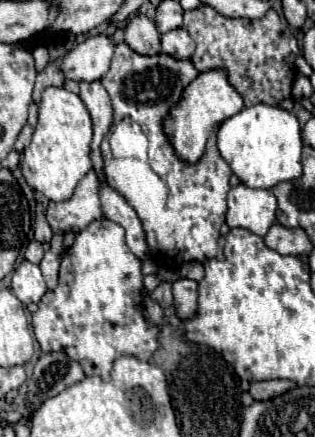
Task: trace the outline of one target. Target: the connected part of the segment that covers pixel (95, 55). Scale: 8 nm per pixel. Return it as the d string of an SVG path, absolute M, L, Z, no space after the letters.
M107 34L89 36L79 42L65 58L63 58L63 72L71 80L85 80L93 82L107 74L111 66L115 44Z

